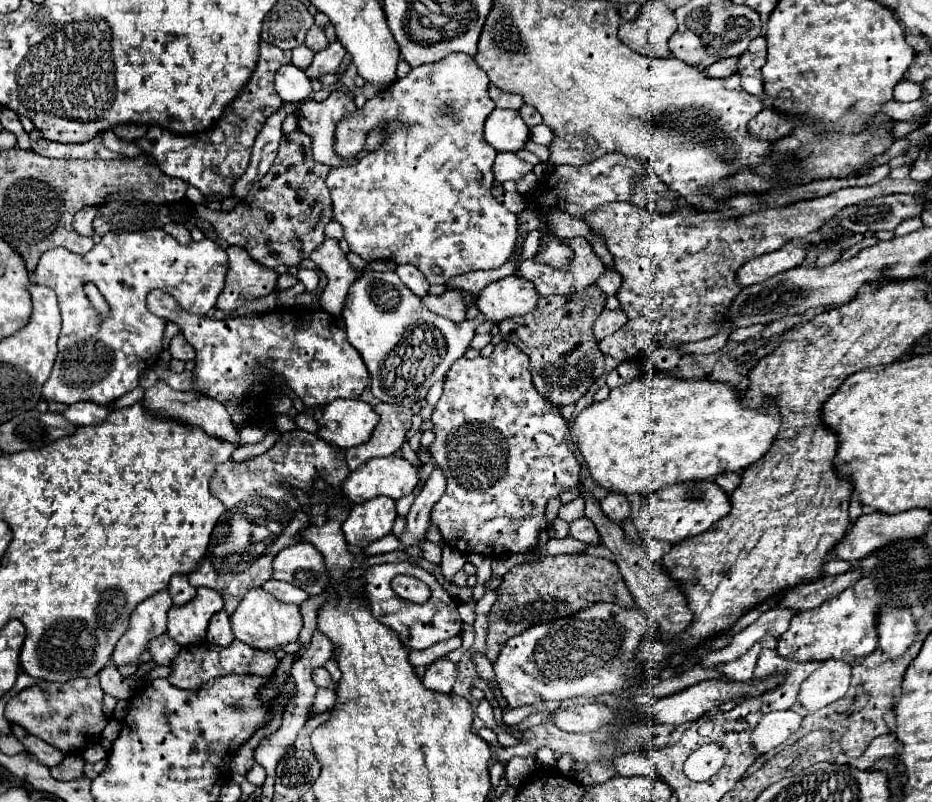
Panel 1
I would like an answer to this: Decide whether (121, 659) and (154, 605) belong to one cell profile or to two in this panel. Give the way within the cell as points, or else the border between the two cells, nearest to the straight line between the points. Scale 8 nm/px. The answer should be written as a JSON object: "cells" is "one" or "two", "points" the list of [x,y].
{"cells":"one","points":[[133,650],[145,615]]}

